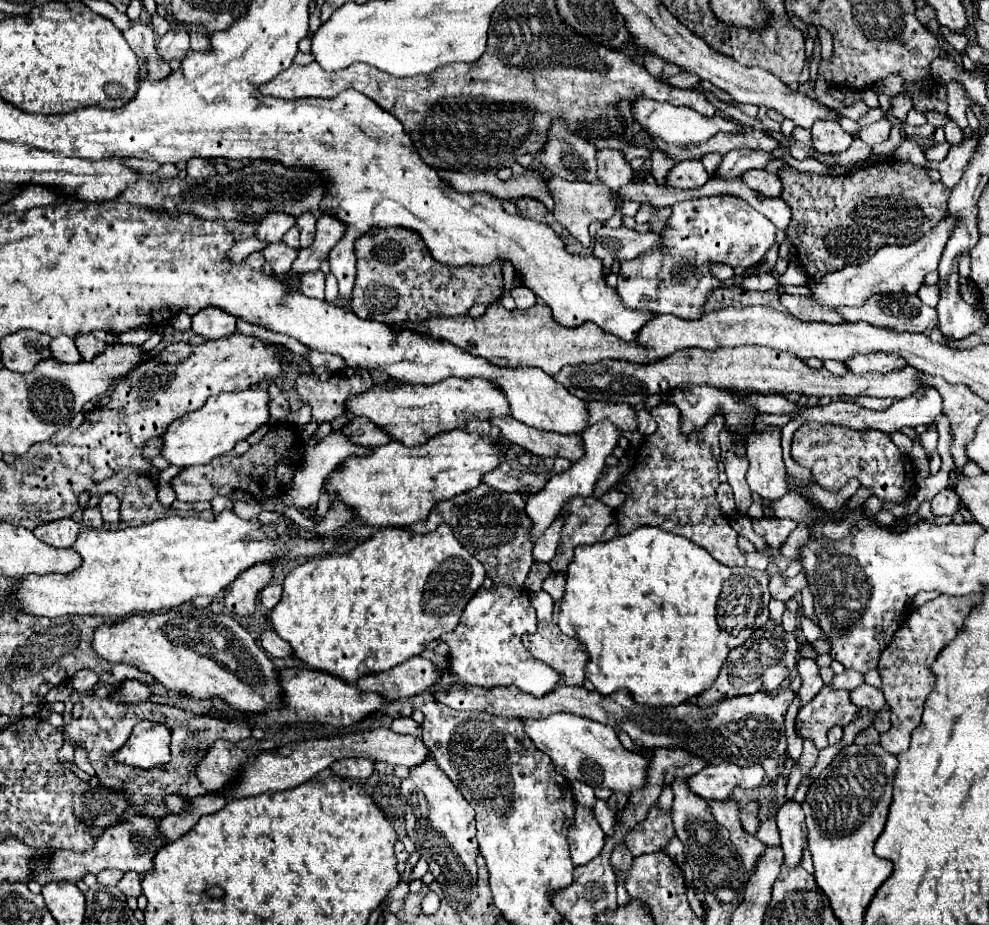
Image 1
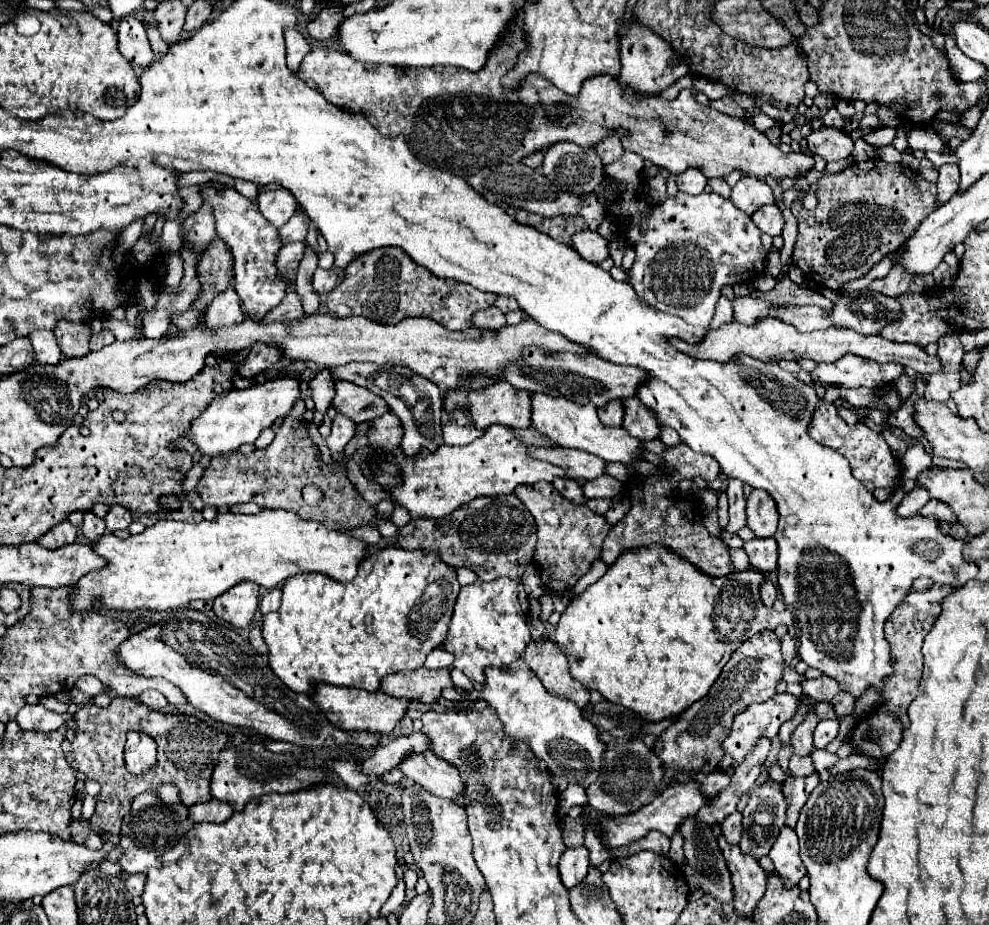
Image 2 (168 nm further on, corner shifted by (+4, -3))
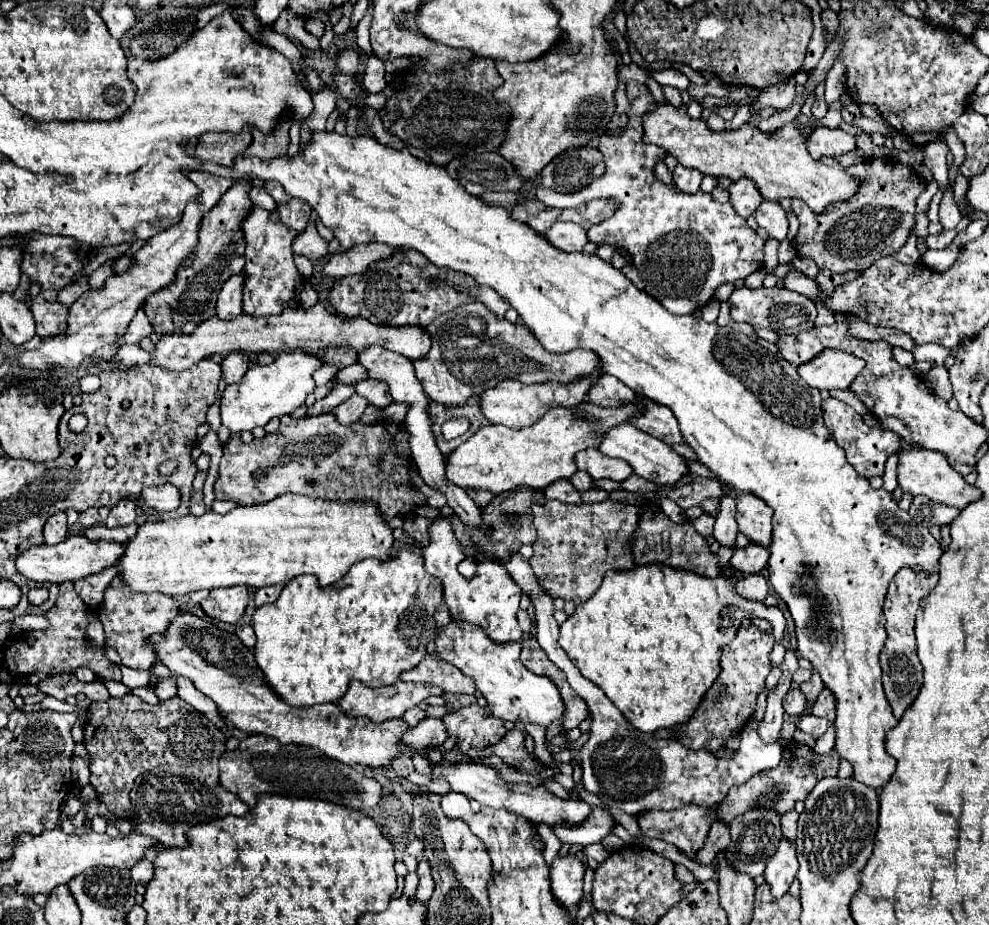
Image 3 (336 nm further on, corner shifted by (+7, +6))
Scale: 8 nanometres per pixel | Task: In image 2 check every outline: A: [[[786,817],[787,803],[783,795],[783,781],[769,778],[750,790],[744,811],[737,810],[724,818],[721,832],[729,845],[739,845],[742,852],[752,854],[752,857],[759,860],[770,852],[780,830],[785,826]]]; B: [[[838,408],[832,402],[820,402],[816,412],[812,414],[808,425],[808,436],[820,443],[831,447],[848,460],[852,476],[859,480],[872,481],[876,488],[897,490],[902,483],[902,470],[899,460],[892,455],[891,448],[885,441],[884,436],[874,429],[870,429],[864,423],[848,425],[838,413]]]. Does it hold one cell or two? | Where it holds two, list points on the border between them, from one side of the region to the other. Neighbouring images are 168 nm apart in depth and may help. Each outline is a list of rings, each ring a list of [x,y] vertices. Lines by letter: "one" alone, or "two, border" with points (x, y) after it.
A: two, border (742, 812), (742, 834), (739, 844)
B: one

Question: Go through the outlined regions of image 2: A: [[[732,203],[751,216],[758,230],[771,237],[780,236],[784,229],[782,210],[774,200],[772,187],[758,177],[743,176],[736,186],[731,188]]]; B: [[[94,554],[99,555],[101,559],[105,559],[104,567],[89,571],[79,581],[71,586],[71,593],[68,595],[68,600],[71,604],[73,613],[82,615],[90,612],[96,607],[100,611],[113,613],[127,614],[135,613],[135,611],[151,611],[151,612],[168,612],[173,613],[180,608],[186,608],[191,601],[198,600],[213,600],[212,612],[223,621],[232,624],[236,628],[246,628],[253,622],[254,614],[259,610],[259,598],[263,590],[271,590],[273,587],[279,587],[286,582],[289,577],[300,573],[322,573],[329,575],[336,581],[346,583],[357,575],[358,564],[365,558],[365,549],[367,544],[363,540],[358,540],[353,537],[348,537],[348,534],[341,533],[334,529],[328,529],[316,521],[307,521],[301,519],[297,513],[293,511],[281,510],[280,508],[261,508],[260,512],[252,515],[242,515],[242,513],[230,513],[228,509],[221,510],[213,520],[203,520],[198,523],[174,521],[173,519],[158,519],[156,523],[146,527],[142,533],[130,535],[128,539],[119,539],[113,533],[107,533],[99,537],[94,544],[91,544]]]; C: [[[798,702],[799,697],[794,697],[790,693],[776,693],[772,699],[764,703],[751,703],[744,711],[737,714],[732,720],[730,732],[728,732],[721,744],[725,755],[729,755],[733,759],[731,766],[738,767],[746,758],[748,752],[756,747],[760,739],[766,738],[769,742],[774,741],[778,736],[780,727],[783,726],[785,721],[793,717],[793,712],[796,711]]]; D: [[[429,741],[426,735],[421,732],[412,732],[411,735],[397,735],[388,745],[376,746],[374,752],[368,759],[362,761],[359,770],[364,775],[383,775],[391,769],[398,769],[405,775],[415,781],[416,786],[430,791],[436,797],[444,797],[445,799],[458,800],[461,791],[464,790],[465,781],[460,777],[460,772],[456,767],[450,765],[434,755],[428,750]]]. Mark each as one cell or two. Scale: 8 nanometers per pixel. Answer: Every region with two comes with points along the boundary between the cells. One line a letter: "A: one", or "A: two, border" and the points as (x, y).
A: two, border (774, 204), (764, 204), (757, 208), (752, 215)
B: two, border (263, 589), (256, 582), (240, 581), (212, 599)
C: one
D: two, border (427, 750), (412, 751), (395, 767)

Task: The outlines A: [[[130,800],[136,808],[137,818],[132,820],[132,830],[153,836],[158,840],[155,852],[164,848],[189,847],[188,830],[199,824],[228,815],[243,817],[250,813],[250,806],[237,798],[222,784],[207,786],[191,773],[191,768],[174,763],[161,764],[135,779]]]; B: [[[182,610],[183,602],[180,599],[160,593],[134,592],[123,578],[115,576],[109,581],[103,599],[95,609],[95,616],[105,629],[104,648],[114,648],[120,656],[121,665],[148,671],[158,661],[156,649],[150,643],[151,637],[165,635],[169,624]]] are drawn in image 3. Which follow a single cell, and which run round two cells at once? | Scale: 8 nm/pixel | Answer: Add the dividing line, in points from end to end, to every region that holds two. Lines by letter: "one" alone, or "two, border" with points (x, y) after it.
A: one
B: one

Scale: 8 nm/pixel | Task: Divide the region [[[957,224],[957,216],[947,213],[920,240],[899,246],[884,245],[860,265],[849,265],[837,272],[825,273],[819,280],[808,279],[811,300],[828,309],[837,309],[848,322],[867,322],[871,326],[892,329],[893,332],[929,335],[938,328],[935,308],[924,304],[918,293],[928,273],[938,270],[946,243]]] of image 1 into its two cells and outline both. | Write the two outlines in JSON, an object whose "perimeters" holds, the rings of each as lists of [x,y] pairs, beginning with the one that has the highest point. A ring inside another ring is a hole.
{"perimeters":[[[[947,213],[935,228],[925,232],[920,240],[912,244],[884,245],[863,264],[849,265],[837,269],[837,272],[825,273],[819,280],[808,279],[806,285],[812,292],[811,300],[828,309],[840,309],[840,307],[861,306],[875,295],[888,295],[888,293],[917,295],[925,284],[926,275],[938,270],[946,243],[956,224],[957,216]]],[[[888,293],[888,295],[875,295],[867,303],[857,307],[840,307],[837,309],[840,316],[848,322],[867,322],[871,326],[892,329],[893,332],[922,333],[929,335],[934,328],[938,328],[935,308],[924,304],[917,295]]]]}

